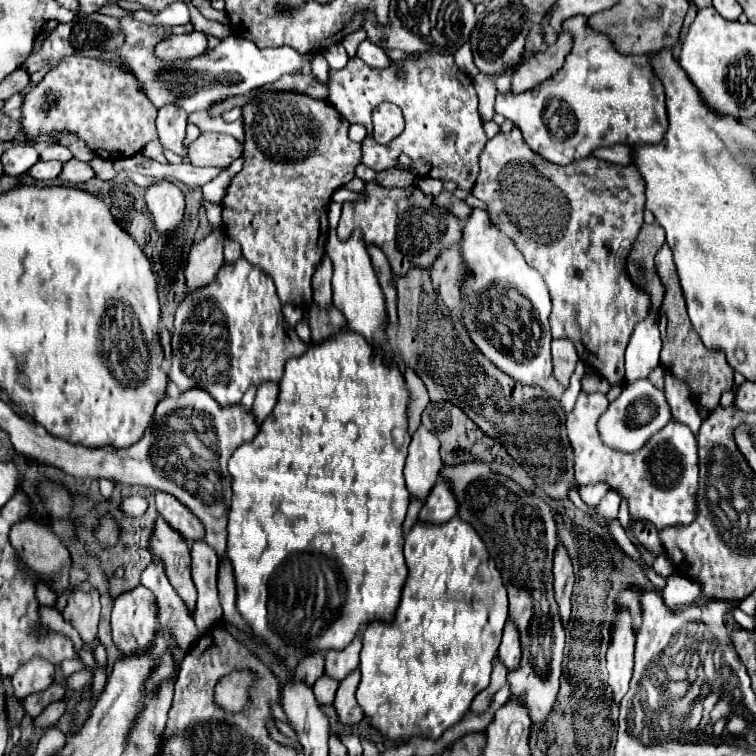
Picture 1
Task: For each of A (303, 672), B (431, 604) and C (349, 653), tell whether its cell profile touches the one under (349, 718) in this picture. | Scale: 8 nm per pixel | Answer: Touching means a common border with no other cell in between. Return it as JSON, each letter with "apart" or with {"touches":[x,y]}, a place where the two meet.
{"A":"apart","B":{"touches":[355,694]},"C":{"touches":[348,674]}}

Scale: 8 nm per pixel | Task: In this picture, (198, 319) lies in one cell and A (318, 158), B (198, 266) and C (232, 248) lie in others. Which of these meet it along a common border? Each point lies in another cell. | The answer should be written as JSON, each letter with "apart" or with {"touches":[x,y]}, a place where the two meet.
{"A":{"touches":[268,275]},"B":{"touches":[209,283]},"C":{"touches":[233,262]}}

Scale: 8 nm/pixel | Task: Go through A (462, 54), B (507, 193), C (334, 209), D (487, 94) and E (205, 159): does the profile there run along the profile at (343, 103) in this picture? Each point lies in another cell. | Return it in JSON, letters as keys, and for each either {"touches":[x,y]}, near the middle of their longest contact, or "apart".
{"A":{"touches":[459,68]},"B":{"touches":[478,164]},"C":"apart","D":{"touches":[478,100]},"E":"apart"}

